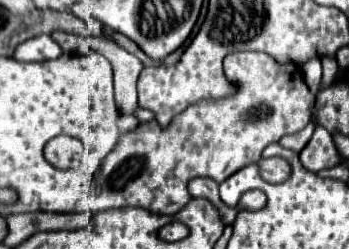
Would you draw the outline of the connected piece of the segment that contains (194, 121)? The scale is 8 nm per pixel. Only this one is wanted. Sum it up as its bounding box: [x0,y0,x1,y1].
[90,52,316,214]

